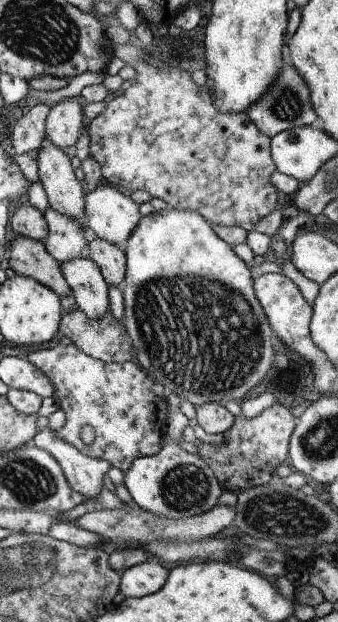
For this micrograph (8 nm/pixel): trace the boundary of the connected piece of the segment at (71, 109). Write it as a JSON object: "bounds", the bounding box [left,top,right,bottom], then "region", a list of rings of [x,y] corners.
{"bounds":[45,99,84,149],"region":[[[64,99],[62,103],[51,107],[45,124],[46,138],[61,149],[74,146],[80,137],[82,123],[84,115],[80,103],[77,100]]]}

